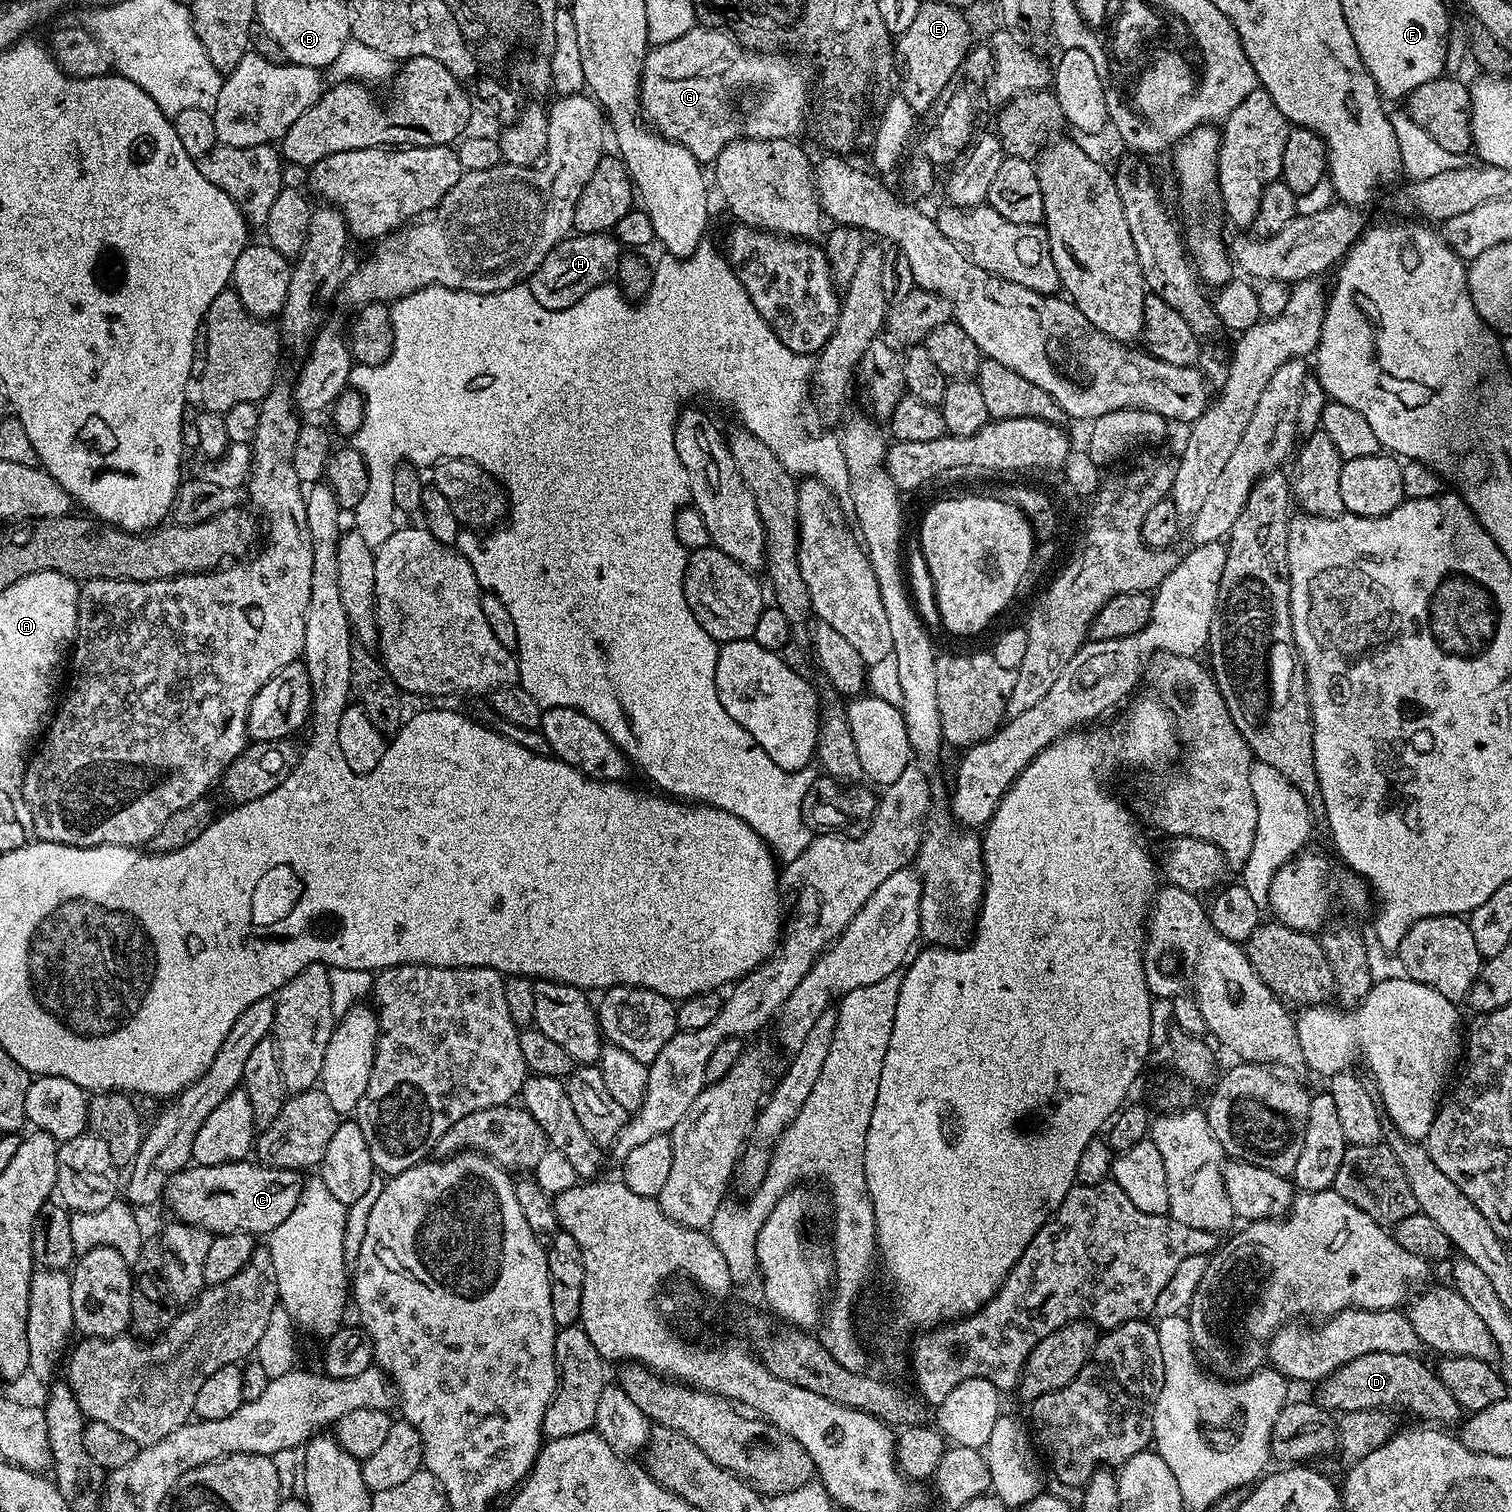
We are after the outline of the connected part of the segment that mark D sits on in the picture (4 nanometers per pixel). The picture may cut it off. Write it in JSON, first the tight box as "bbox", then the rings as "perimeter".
{"bbox":[1314,1352,1462,1426],"perimeter":[[[1411,1352],[1362,1354],[1362,1358],[1346,1362],[1327,1378],[1319,1381],[1315,1385],[1314,1402],[1333,1414],[1372,1409],[1392,1410],[1392,1407],[1409,1408],[1420,1422],[1427,1422],[1432,1426],[1455,1425],[1462,1416],[1460,1404],[1443,1385],[1437,1373],[1432,1368],[1428,1369],[1420,1358]]]}

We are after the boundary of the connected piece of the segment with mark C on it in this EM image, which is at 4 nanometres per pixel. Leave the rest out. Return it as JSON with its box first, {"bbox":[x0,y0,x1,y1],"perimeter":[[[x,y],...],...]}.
{"bbox":[162,1158,301,1238],"perimeter":[[[245,1158],[232,1164],[183,1168],[168,1180],[162,1200],[168,1203],[171,1215],[184,1224],[196,1224],[213,1234],[248,1232],[260,1238],[289,1217],[298,1204],[301,1185],[301,1173],[295,1168],[271,1168]]]}

